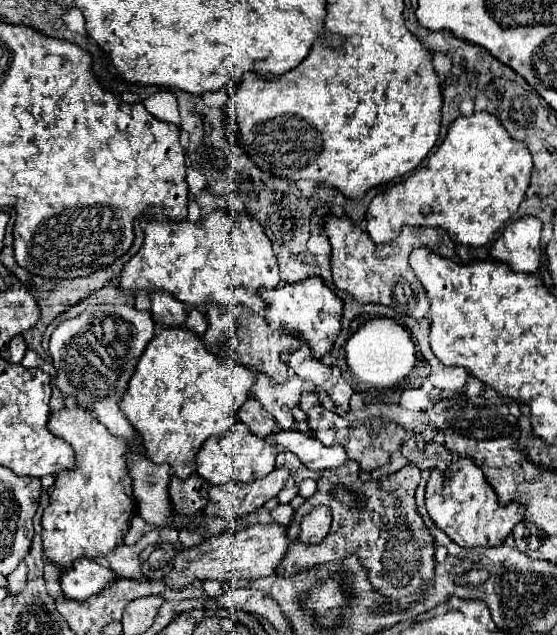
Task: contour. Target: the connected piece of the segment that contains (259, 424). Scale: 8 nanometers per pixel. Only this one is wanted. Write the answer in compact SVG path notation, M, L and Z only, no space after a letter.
M248 398L248 400L238 408L236 418L238 418L240 422L244 422L254 436L266 438L266 440L270 438L270 434L274 432L274 426L276 426L276 424L274 424L274 418L272 418L266 410L262 410L262 404L260 404L258 400L254 400L254 398Z

